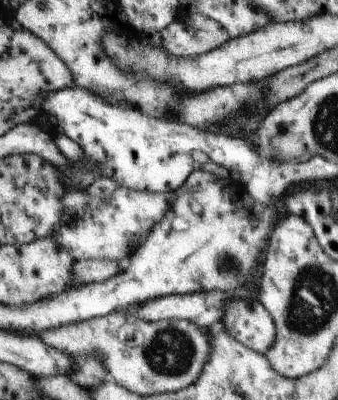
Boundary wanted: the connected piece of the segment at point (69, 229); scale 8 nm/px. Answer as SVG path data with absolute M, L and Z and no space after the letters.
M96 178L92 188L80 191L68 191L64 194L61 208L61 224L53 230L51 240L57 242L63 252L69 252L74 261L108 259L120 263L126 263L130 259L129 254L141 246L141 242L150 234L153 224L161 220L161 216L167 212L169 204L173 200L170 192L148 192L131 190L125 186L119 186L111 178Z

